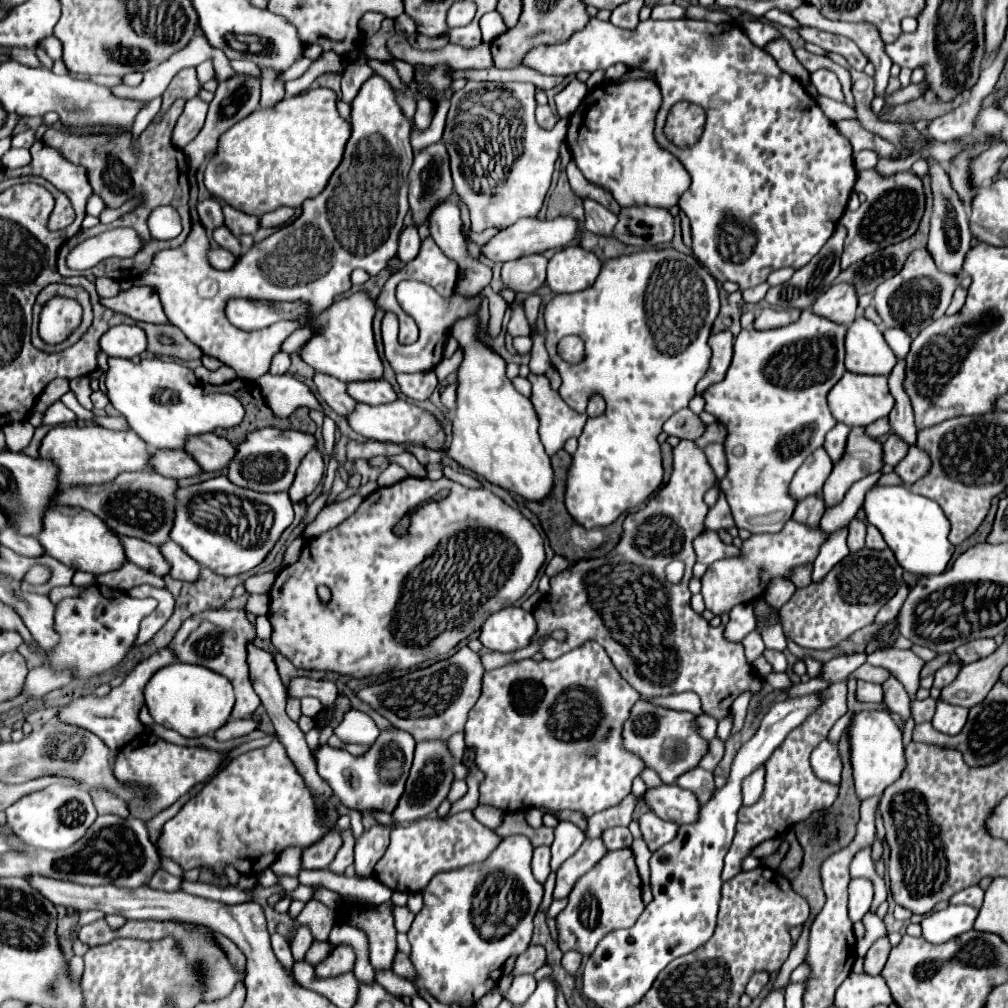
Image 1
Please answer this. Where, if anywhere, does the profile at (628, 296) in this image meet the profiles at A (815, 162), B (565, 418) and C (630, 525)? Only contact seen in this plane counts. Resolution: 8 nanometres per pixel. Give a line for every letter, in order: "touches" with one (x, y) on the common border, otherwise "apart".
A: touches (706, 268)
B: touches (568, 405)
C: touches (646, 501)

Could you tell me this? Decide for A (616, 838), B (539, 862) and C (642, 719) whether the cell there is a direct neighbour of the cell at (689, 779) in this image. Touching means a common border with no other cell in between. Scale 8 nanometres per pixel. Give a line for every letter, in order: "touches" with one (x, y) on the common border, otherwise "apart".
A: apart
B: apart
C: touches (685, 771)

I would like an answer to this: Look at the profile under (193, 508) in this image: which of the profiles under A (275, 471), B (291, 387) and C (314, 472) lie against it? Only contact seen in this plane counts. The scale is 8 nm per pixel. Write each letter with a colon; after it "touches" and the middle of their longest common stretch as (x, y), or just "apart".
A: touches (252, 489)
B: apart
C: touches (289, 497)

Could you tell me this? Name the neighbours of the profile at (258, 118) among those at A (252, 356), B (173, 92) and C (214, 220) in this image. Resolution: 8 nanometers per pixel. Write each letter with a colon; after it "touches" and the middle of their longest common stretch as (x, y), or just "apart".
A: touches (335, 168)
B: apart
C: touches (217, 199)

